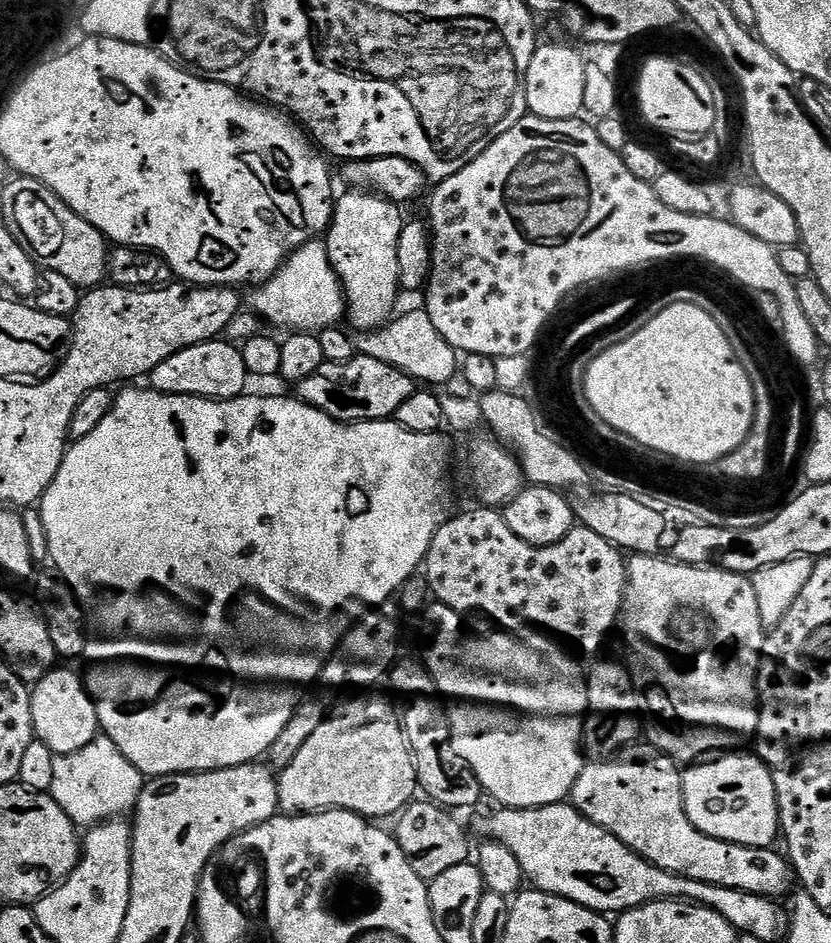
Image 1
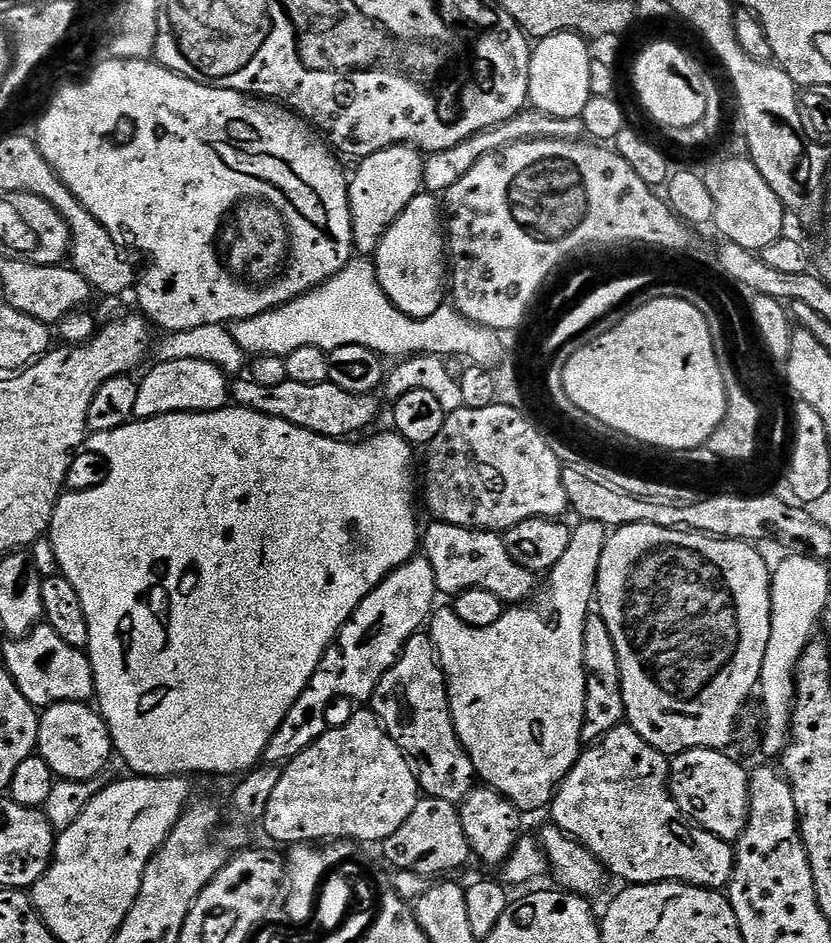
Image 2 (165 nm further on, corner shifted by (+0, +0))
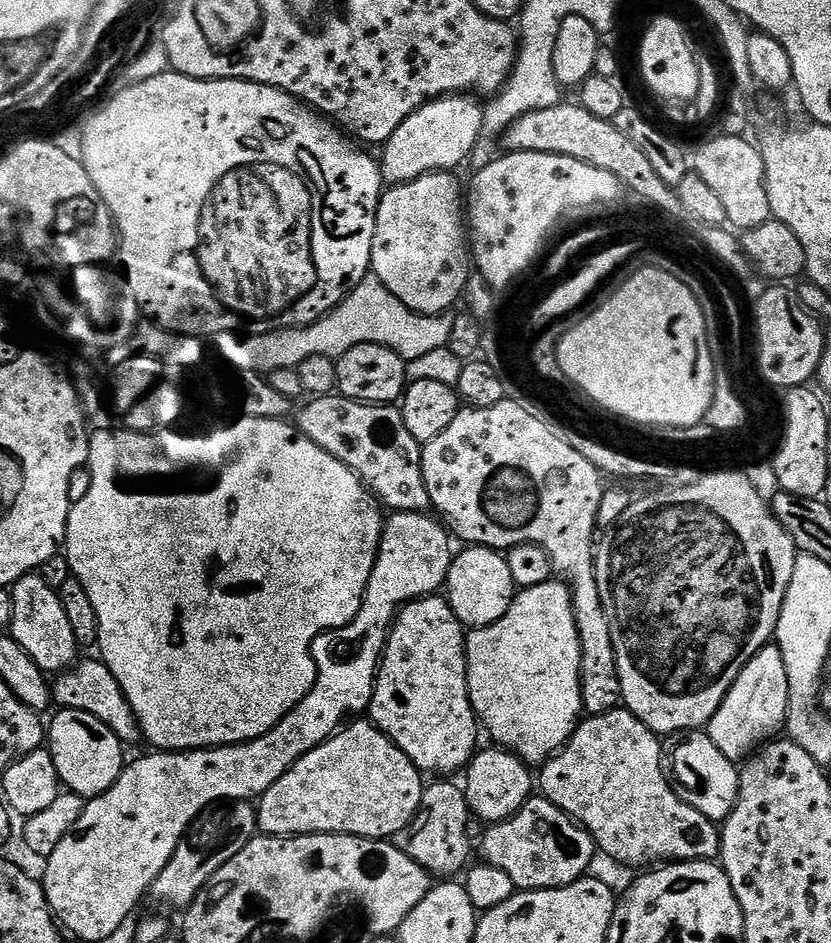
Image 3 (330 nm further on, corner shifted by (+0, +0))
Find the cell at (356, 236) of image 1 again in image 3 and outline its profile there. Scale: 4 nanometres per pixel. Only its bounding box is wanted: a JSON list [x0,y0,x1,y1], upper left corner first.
[379,94,484,186]

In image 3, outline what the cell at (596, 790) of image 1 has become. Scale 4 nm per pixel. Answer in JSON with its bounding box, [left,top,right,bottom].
[538,706,721,869]

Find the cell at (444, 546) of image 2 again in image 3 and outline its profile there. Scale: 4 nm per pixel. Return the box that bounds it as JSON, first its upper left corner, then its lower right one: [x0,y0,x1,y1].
[294,394,432,512]

